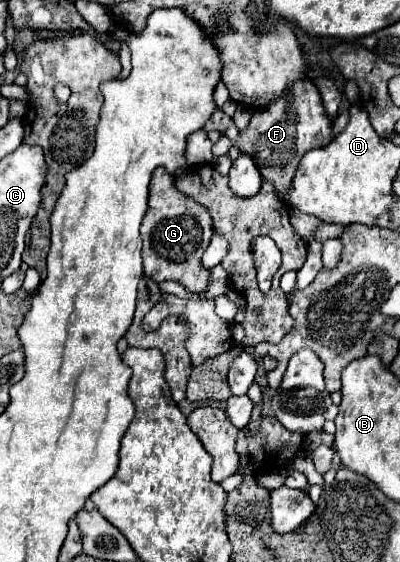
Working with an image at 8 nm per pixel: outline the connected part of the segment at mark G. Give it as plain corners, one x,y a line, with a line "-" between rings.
156,168
152,174
148,212
142,220
140,234
144,240
144,274
148,278
156,282
178,280
192,294
204,294
208,290
210,270
202,266
202,254
212,236
212,218
202,204
176,188
174,178
164,168

